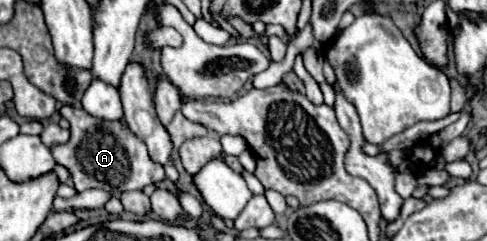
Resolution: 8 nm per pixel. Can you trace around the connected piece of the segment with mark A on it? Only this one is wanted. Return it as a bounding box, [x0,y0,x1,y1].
[50,105,164,195]

